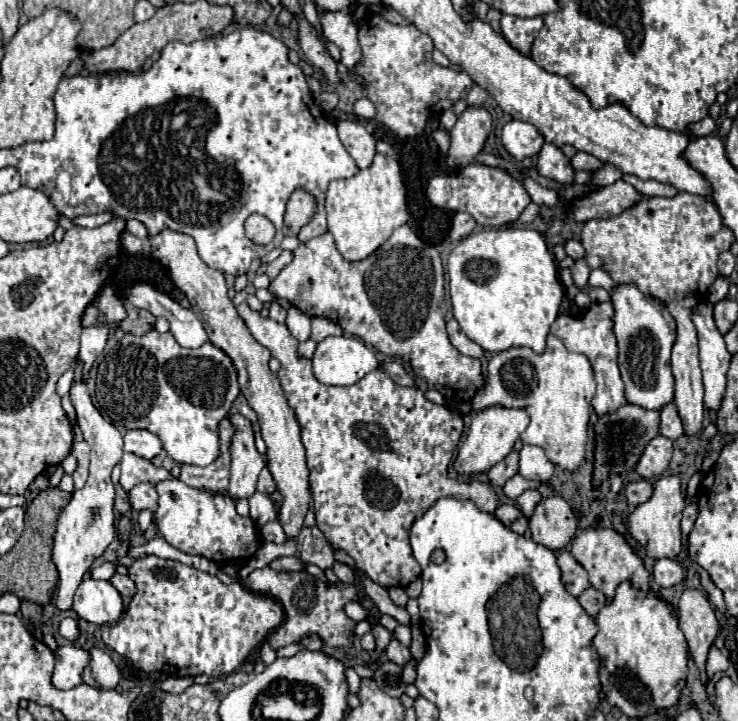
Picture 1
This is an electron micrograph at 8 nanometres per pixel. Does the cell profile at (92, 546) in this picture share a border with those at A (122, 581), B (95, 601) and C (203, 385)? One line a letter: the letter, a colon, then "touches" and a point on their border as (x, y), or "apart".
A: apart
B: touches (74, 593)
C: touches (110, 419)

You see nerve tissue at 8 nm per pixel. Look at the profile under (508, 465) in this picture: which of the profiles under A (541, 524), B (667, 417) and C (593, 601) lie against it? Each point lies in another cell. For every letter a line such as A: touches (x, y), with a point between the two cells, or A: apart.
A: apart
B: apart
C: apart

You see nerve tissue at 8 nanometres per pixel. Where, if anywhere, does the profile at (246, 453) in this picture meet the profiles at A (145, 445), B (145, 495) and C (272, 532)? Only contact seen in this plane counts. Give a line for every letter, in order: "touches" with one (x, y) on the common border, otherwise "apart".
A: apart
B: apart
C: apart

